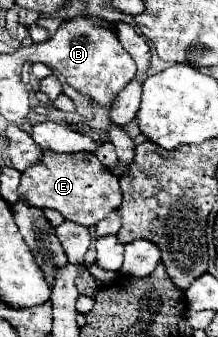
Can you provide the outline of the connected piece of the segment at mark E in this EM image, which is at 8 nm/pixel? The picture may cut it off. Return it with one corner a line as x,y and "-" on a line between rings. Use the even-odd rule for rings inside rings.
43,151
43,159
21,173
19,197
29,205
43,209
57,209
65,219
85,227
93,227
121,205
119,179
89,153
53,153

